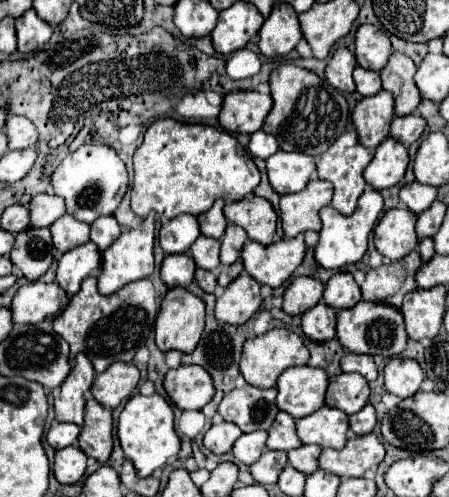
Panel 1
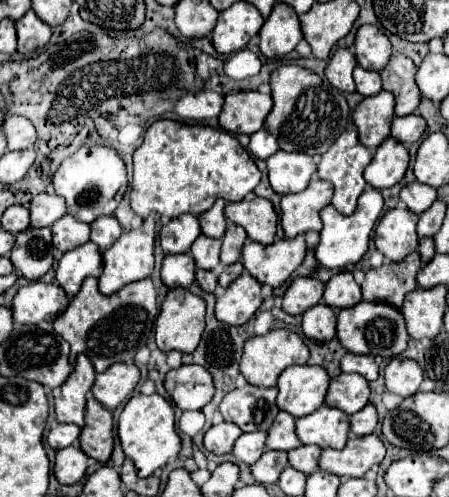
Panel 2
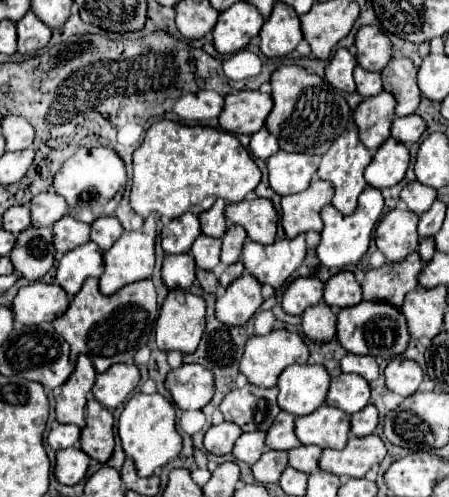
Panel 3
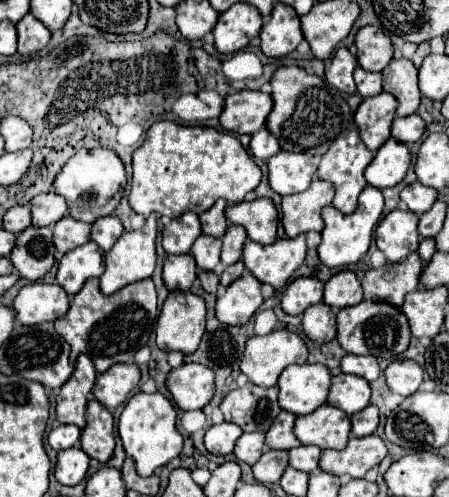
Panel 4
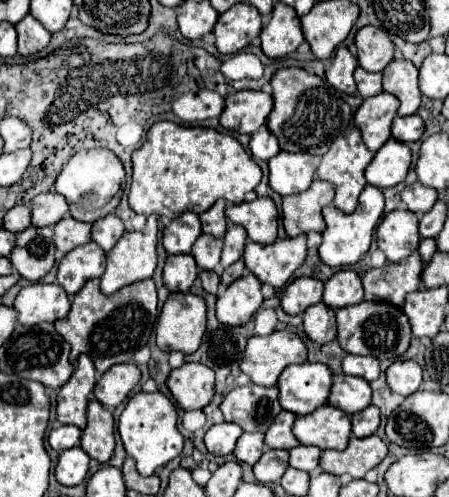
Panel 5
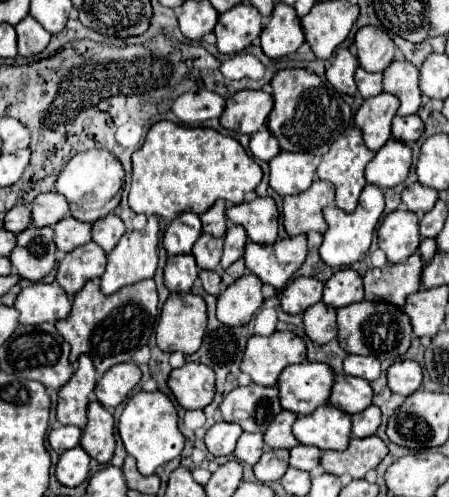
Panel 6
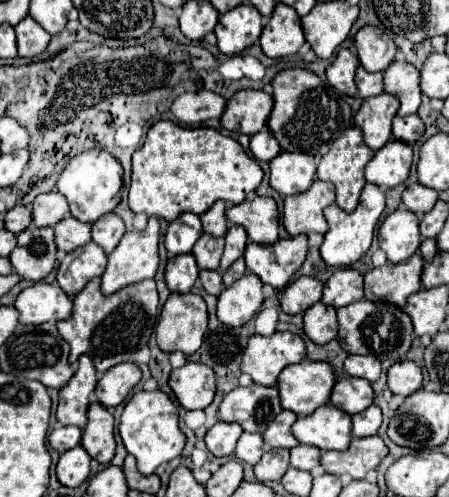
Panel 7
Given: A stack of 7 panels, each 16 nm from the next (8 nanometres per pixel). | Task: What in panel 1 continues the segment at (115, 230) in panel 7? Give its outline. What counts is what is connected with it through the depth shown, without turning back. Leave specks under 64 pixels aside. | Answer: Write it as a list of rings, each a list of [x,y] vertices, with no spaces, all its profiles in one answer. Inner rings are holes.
[[[102,216],[100,220],[96,220],[92,224],[92,234],[90,234],[90,240],[94,244],[98,244],[98,248],[104,252],[118,236],[120,236],[120,224],[116,222],[114,216]]]

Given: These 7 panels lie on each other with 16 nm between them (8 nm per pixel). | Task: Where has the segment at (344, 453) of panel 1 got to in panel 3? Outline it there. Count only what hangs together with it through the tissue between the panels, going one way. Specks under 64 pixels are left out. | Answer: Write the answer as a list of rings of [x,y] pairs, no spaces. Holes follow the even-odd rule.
[[[376,434],[364,438],[350,436],[344,450],[322,450],[320,468],[336,476],[364,478],[364,474],[372,466],[380,464],[384,456],[386,456],[386,446]]]

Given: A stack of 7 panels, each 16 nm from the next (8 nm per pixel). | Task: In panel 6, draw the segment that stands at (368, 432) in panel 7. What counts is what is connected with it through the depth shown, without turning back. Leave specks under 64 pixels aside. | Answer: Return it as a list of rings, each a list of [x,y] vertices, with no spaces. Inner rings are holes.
[[[368,406],[366,410],[358,412],[352,416],[352,434],[356,438],[366,438],[366,436],[374,436],[378,426],[382,424],[382,414],[378,406]]]

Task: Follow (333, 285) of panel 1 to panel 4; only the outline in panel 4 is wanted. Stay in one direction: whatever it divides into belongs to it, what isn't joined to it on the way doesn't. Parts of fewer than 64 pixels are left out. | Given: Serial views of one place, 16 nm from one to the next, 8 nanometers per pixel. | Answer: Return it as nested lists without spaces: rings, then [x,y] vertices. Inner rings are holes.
[[[340,270],[324,284],[324,304],[332,308],[354,306],[360,300],[362,300],[362,286],[352,270]]]

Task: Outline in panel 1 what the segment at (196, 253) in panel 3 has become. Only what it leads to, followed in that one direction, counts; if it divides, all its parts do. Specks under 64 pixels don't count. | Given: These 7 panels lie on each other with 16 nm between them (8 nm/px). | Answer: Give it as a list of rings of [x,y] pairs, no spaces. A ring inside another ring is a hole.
[[[200,236],[192,246],[190,246],[190,254],[196,262],[198,268],[202,270],[216,270],[220,266],[220,240],[216,238],[208,238],[208,236]]]

